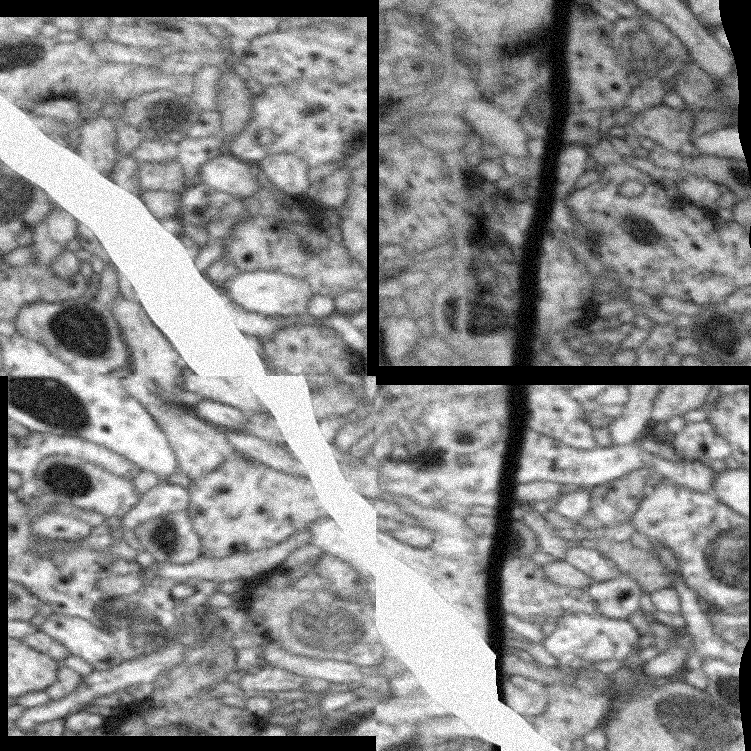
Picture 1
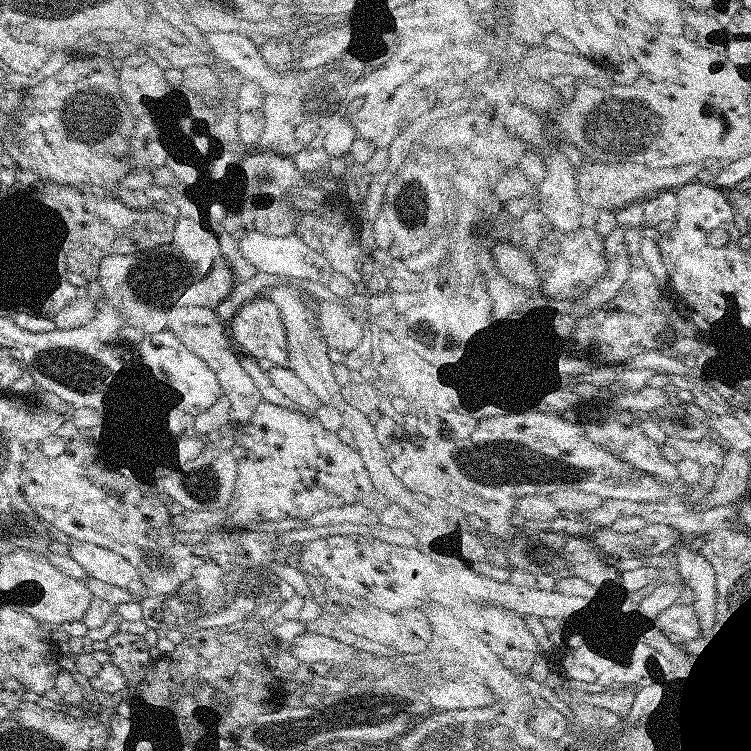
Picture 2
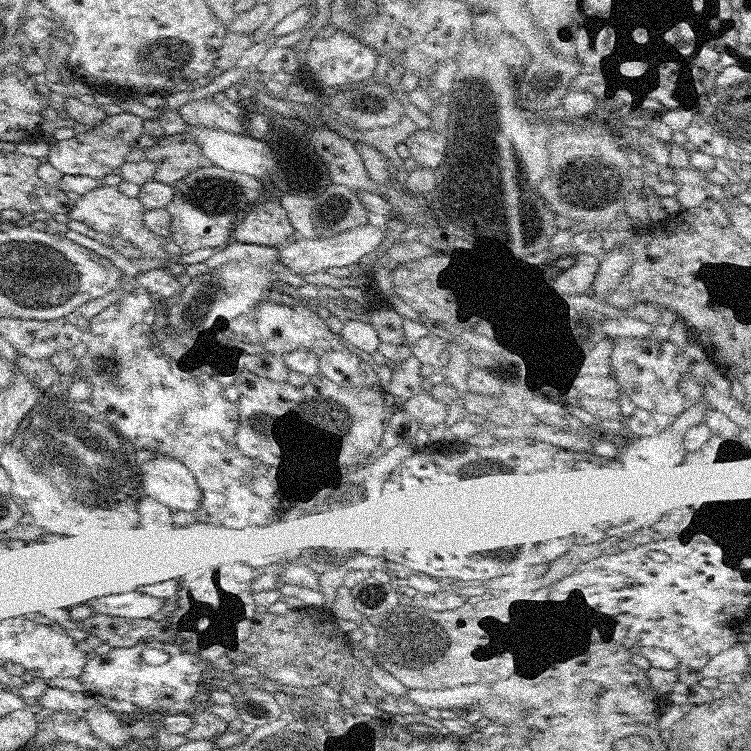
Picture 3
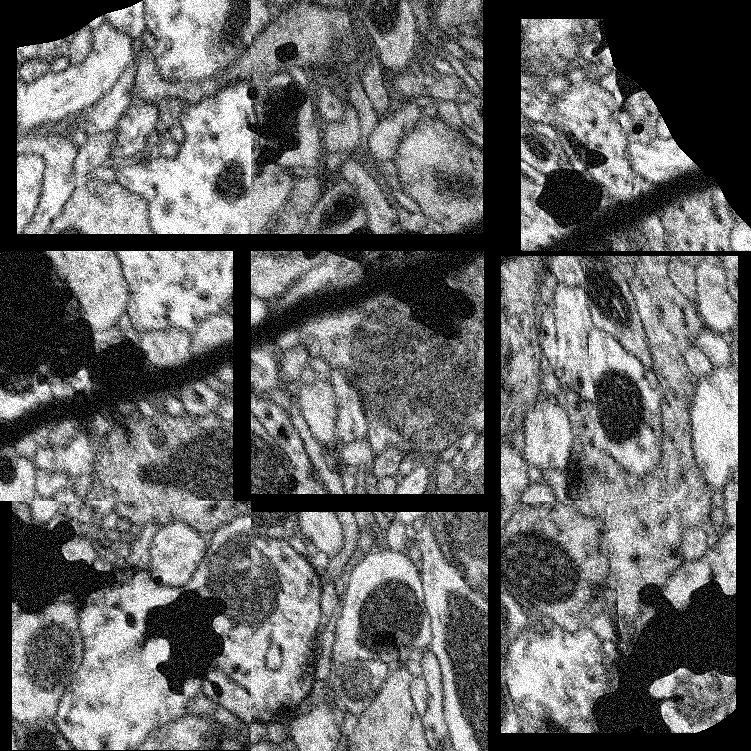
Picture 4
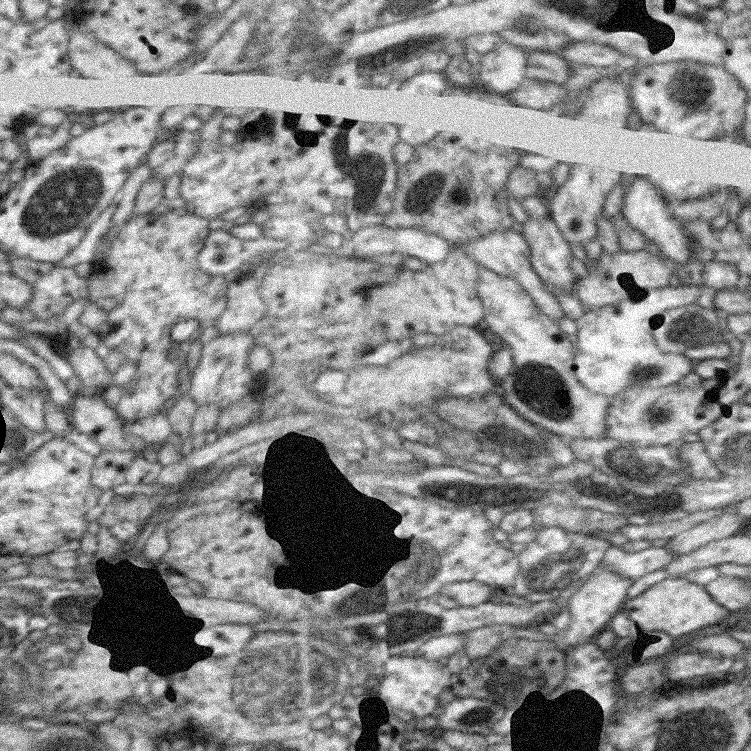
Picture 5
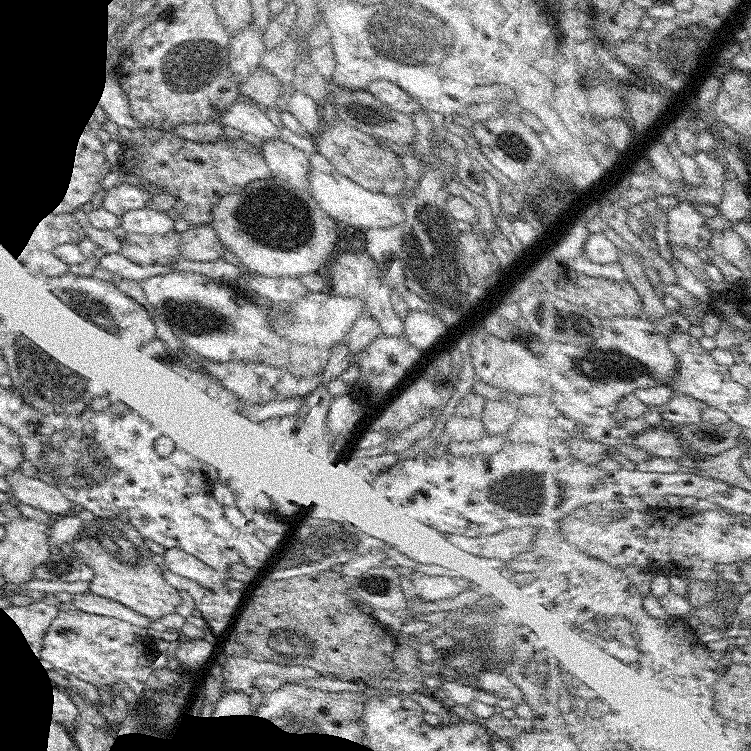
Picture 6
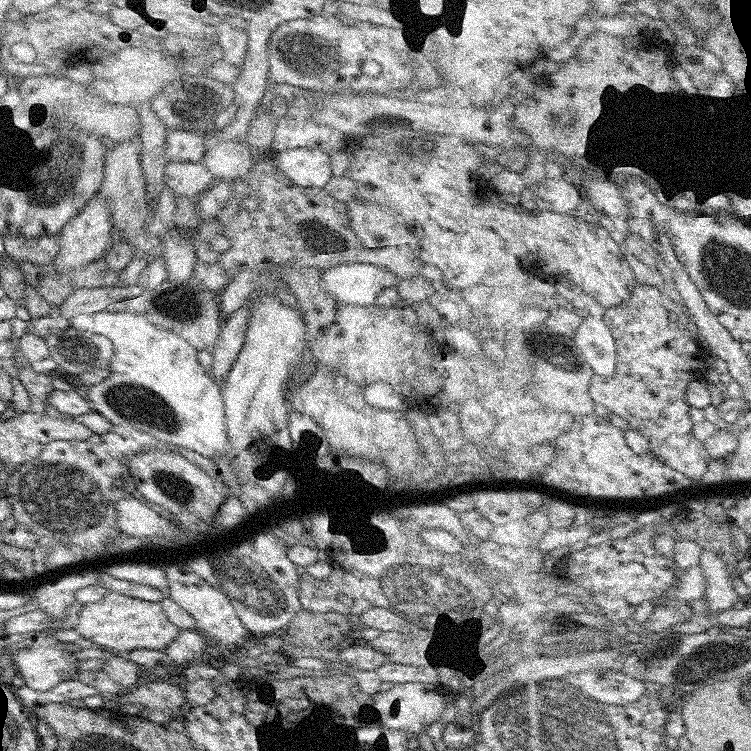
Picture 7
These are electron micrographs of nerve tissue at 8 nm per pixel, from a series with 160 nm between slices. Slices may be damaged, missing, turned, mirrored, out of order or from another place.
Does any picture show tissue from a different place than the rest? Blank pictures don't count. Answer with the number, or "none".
4

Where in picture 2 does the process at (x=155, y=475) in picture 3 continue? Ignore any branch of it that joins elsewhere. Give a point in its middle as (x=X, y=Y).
(x=107, y=566)

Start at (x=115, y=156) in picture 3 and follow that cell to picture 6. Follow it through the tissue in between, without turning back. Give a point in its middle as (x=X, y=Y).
(x=126, y=197)

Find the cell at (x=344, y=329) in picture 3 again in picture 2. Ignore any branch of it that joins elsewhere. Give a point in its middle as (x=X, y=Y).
(x=289, y=385)

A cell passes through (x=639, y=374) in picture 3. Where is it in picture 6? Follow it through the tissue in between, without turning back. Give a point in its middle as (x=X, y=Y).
(x=704, y=378)

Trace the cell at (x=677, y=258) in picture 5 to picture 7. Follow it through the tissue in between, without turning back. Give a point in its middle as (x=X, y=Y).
(x=87, y=236)

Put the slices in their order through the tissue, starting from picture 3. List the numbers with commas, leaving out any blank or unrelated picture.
3, 6, 2, 1, 7, 5

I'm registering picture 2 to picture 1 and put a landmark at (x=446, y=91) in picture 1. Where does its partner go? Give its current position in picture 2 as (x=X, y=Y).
(x=507, y=77)

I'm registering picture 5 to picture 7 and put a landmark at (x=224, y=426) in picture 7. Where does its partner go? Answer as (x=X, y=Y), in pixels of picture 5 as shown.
(x=573, y=377)

